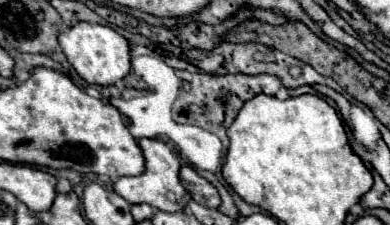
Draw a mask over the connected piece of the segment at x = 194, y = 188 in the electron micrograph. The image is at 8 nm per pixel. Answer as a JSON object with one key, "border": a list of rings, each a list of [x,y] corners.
{"border":[[[181,164],[179,178],[181,178],[181,182],[183,182],[183,188],[191,194],[191,198],[193,198],[197,204],[201,204],[201,206],[205,206],[205,208],[217,208],[217,206],[221,204],[217,190],[215,190],[205,178],[201,178],[191,166]]]}

